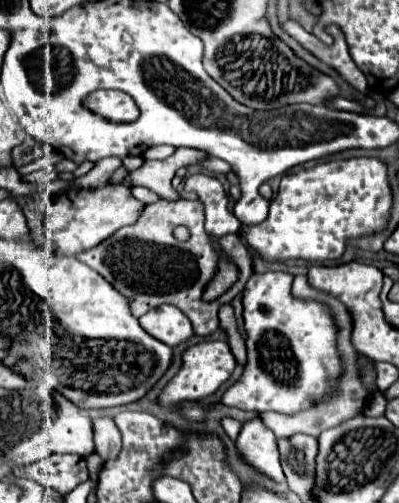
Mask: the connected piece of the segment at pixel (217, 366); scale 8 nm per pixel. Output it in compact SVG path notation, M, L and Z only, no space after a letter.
M214 340L214 342L200 342L196 346L190 346L184 356L184 366L180 368L180 372L168 382L168 386L164 388L162 396L160 396L160 404L162 406L170 406L172 402L182 402L182 400L190 400L190 398L206 398L208 394L214 394L232 374L236 360L230 352L230 346L222 340Z

